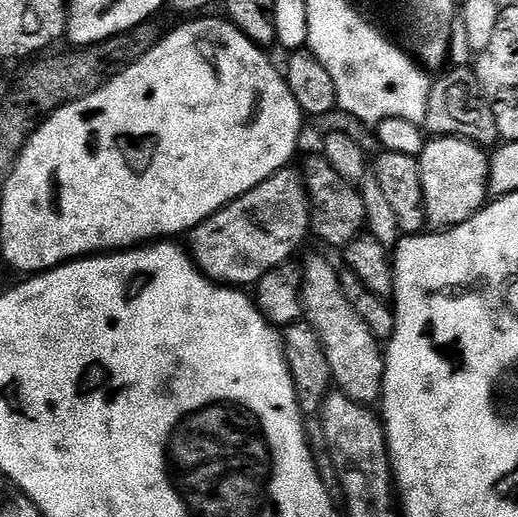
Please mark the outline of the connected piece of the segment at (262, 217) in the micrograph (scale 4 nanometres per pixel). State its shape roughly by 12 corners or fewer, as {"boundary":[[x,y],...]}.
{"boundary":[[302,172],[257,183],[192,229],[210,281],[251,287],[310,233]]}

